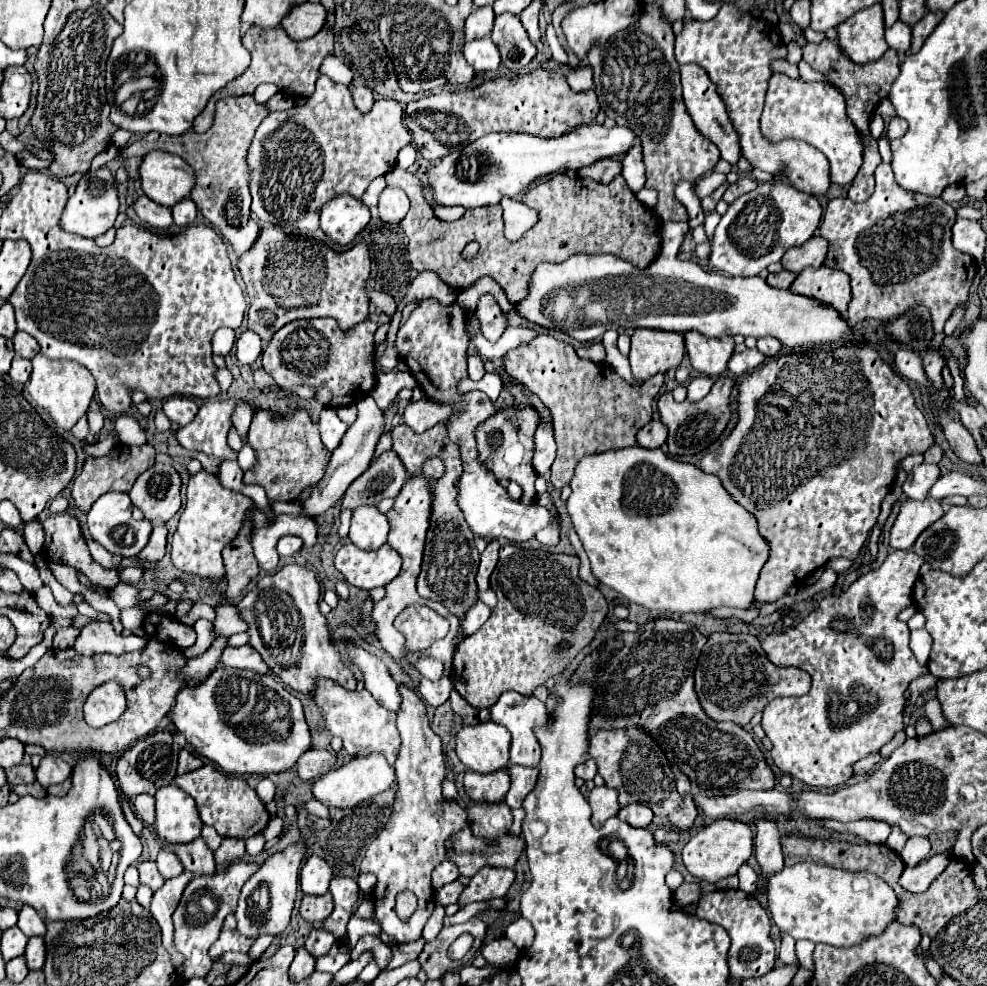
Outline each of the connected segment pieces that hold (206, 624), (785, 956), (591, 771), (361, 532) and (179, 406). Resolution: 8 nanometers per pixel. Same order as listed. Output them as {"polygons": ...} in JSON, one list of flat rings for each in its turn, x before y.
{"polygons":[[[198,620,198,622,194,624,194,630,196,630,196,634,198,634,198,640,196,640,194,648,182,650,188,658,192,658,196,656,196,654,204,652,204,650,202,650,202,646,204,646,204,648,208,648,208,646,214,642,214,624,212,624,210,620]],[[786,934,786,940,782,940,782,946,780,946,780,952,778,952,778,958,784,962,784,964,794,964,798,958,794,954,794,938,790,934]],[[590,758,588,762,580,764,576,768,576,778,582,778,582,780,592,780,596,776,596,762]],[[360,506,352,514,350,542,360,550,376,550,386,544,388,520,374,506]],[[172,396,164,402,164,412,174,424,186,426,188,422,194,420,194,416,198,412,198,404,186,396]]]}

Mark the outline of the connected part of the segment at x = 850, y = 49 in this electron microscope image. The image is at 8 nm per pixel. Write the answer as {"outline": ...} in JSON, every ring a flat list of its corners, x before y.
{"outline":[[880,4,860,10,860,14,854,14,848,22,842,22,842,26,836,26,836,32,844,54,848,54,852,62,874,62,888,50]]}

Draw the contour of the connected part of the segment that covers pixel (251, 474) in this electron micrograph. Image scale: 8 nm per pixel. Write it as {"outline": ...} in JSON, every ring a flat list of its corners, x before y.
{"outline":[[298,408,292,414,280,412,278,420,272,418,272,412,274,410,260,410,252,418,248,430,248,444,256,452,256,464,254,468,244,472,242,482,262,486,270,500,294,502,304,488,312,486,322,478,328,456,322,448,316,424,310,420,304,408]]}

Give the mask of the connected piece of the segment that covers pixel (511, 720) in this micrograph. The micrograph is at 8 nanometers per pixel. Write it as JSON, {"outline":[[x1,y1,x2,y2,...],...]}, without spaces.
{"outline":[[504,692,490,712,492,720,504,724,512,734,510,762,520,766,538,766,540,744,532,728,546,720,546,706,538,698,526,698,518,692]]}

